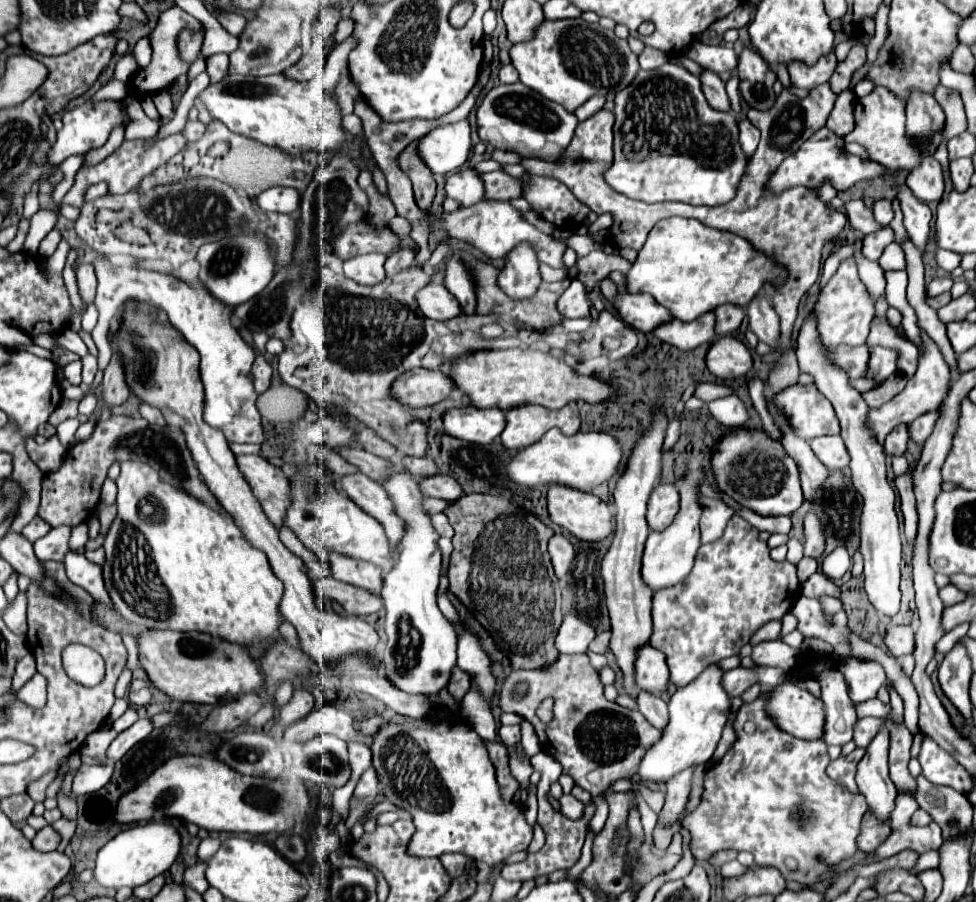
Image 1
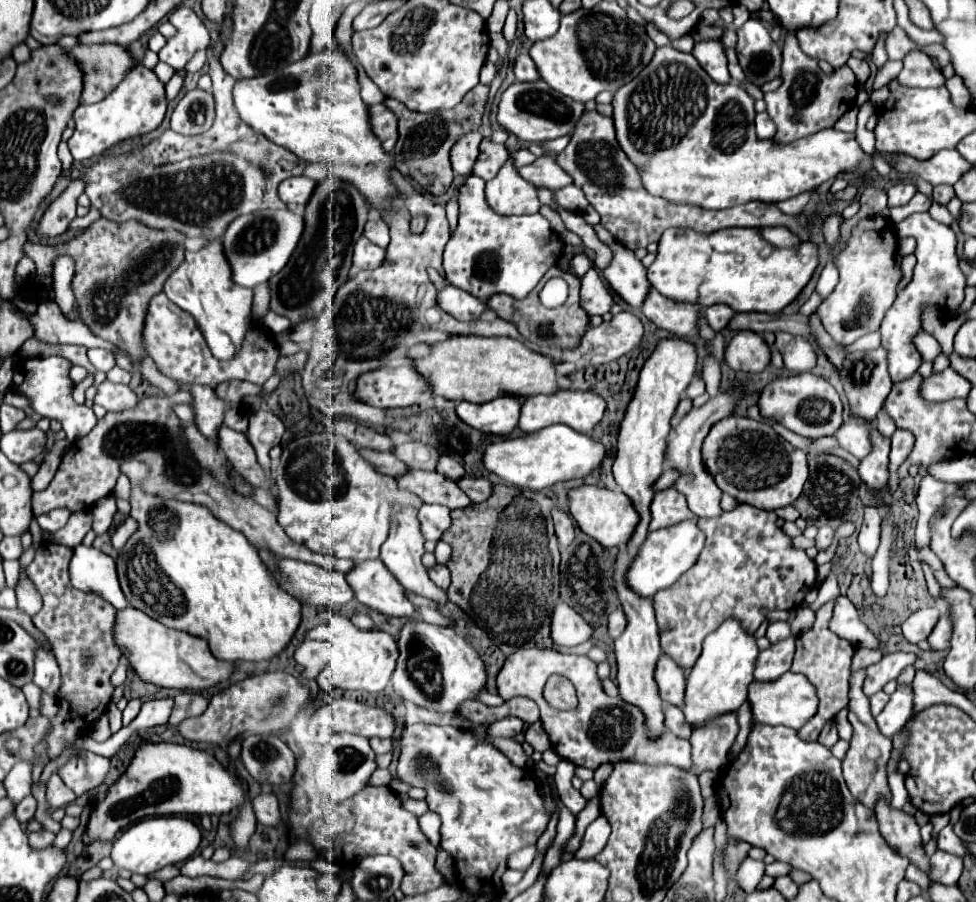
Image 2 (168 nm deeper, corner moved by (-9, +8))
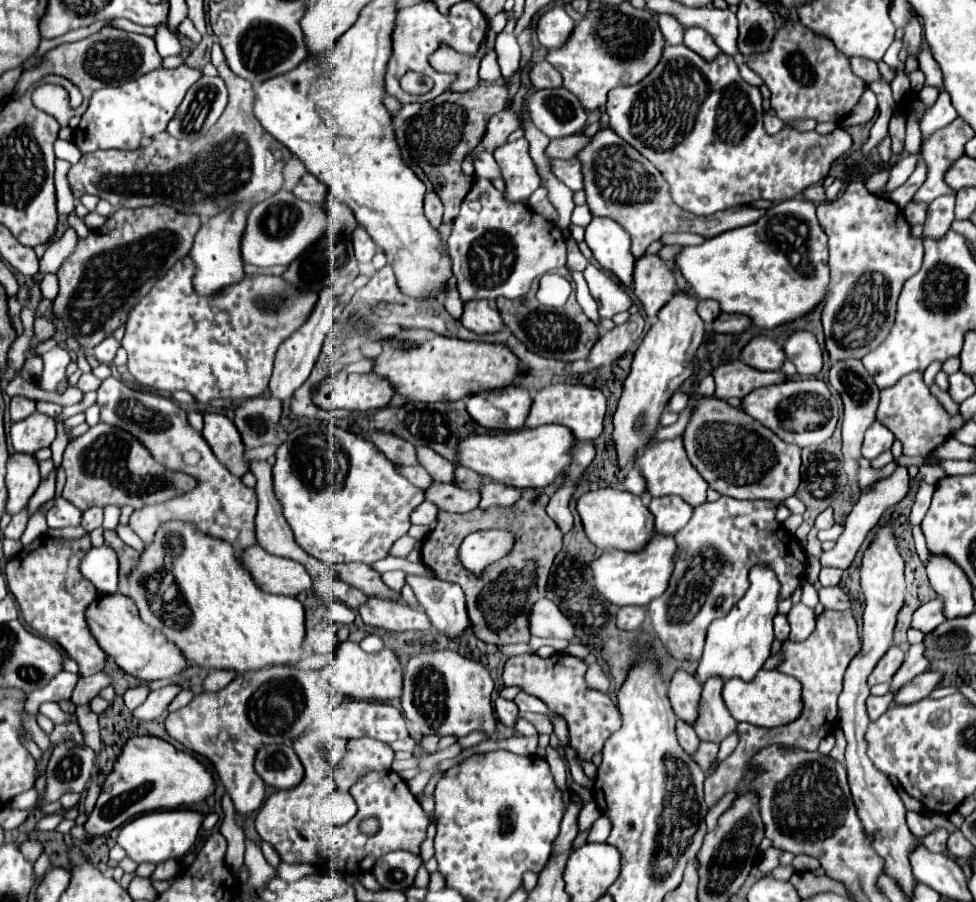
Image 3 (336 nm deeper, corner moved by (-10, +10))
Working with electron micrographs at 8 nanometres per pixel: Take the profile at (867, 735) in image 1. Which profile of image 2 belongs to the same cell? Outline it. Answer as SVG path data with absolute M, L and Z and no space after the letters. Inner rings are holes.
M899 685L897 691L891 695L891 701L887 703L887 707L875 719L879 731L885 737L893 737L909 721L911 709L913 709L911 685Z

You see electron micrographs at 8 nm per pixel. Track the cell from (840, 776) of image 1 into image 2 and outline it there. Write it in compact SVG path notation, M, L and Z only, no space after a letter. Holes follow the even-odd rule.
M863 669L853 673L851 677L851 687L849 687L849 721L853 725L853 737L851 737L851 745L849 751L843 759L843 777L847 781L849 791L861 799L867 807L875 807L879 797L887 797L891 799L889 793L889 785L887 785L887 761L891 755L891 739L887 739L885 735L879 733L877 723L869 711L869 699L863 695L861 691L863 685Z

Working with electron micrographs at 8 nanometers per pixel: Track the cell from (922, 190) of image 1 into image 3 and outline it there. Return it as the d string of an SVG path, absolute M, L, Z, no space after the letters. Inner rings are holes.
M938 197L928 205L926 221L924 221L924 239L934 239L940 241L948 231L954 221L954 197Z

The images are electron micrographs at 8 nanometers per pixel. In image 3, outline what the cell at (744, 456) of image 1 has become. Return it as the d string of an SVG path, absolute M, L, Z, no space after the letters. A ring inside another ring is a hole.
M714 395L690 397L688 403L692 405L692 417L682 433L684 449L688 453L690 463L706 479L710 489L734 499L768 499L774 503L780 503L796 493L800 485L800 447L798 445L784 443L780 437L776 437L776 433L760 425L756 419L748 417L742 409L736 409Z

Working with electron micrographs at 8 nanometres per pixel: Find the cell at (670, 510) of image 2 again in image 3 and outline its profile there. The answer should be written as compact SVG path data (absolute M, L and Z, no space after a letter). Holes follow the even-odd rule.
M656 497L650 501L648 509L656 519L656 531L662 535L674 535L692 517L692 507L682 497Z

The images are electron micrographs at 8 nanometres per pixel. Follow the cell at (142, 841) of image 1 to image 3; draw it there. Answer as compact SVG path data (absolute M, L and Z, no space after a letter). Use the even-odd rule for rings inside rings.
M174 809L174 811L152 811L146 815L140 815L126 823L118 833L118 843L126 849L128 857L136 863L152 861L160 863L166 859L180 859L188 853L188 849L194 845L204 815L190 809Z

